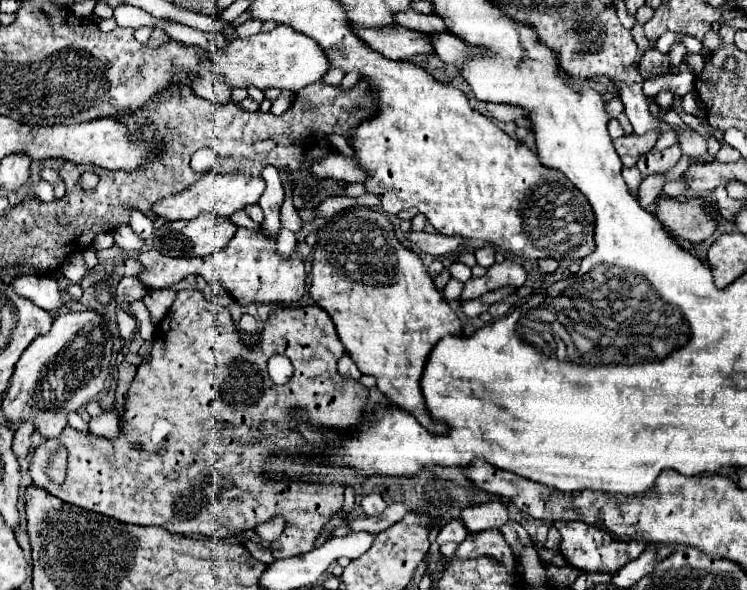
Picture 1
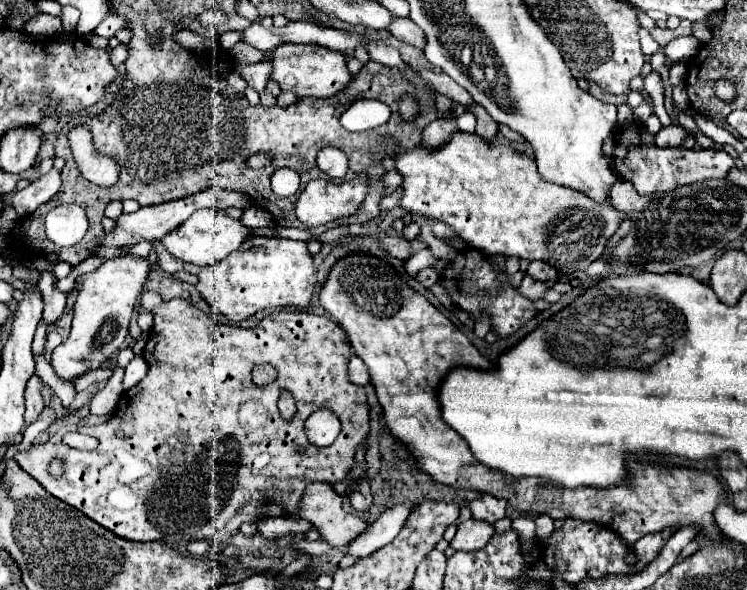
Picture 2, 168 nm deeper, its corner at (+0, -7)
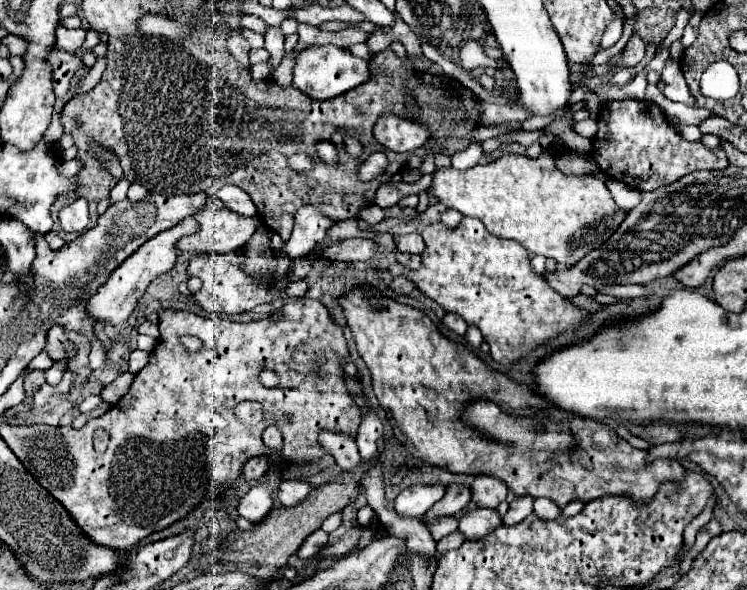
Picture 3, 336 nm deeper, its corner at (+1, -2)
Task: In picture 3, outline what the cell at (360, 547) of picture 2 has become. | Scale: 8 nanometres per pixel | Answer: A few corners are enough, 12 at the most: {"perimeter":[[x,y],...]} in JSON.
{"perimeter":[[414,485],[396,497],[400,515],[422,519],[446,485]]}

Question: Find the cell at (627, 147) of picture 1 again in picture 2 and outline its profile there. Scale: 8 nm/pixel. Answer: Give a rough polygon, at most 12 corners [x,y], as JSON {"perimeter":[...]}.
{"perimeter":[[679,124],[665,126],[655,146],[681,146],[689,132]]}

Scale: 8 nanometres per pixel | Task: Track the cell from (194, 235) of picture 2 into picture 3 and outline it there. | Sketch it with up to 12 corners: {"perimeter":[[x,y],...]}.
{"perimeter":[[204,207],[200,231],[178,241],[192,255],[246,245],[258,221],[226,207]]}

